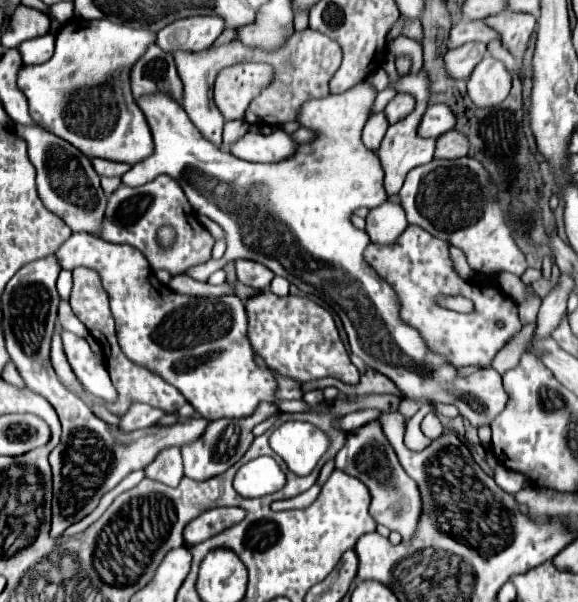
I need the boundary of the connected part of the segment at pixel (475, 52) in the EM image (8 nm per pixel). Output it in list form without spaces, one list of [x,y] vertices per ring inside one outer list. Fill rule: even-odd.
[[[469,42],[455,50],[447,50],[443,56],[447,76],[453,80],[469,78],[473,68],[483,60],[485,52],[487,52],[487,48],[481,42]]]

